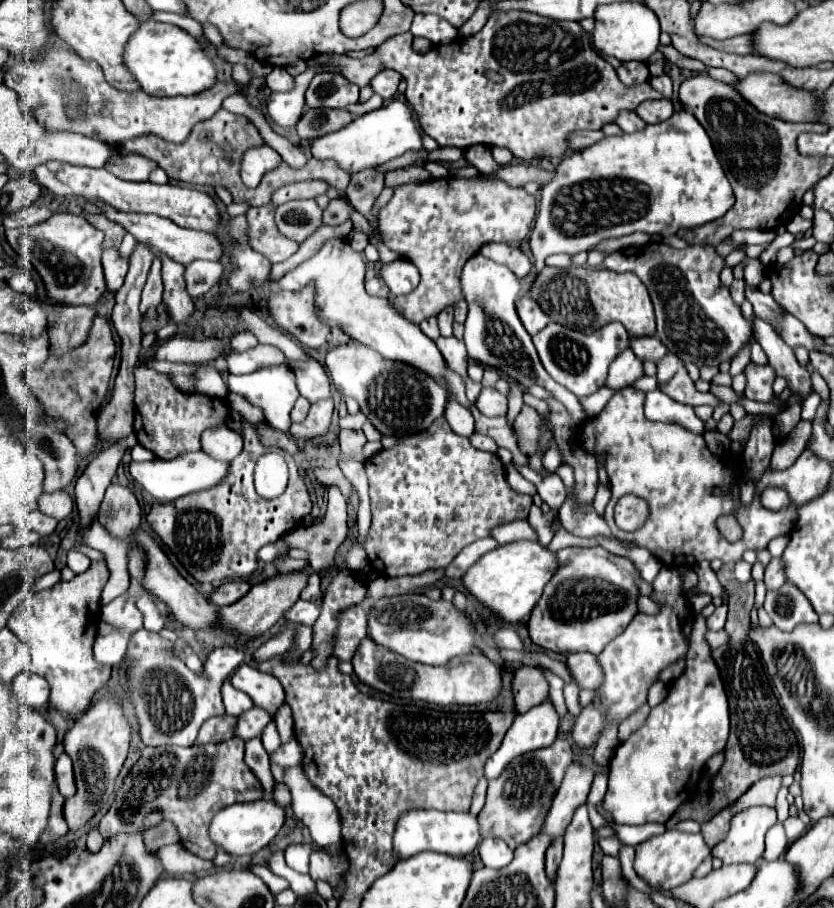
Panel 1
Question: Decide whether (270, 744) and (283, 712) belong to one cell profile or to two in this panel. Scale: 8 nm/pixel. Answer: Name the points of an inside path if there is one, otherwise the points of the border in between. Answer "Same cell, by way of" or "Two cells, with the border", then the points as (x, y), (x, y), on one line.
Two cells, with the border (273, 722), (276, 724), (280, 739), (283, 741), (283, 743)

